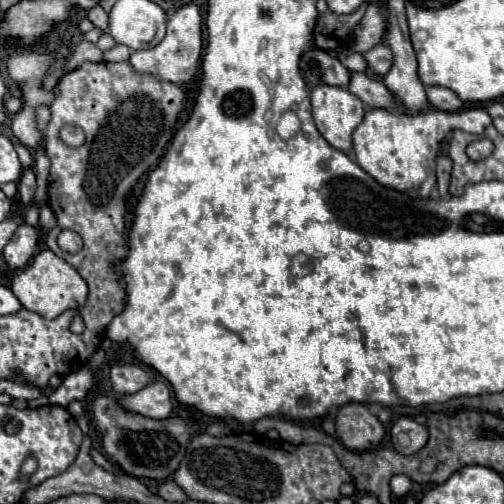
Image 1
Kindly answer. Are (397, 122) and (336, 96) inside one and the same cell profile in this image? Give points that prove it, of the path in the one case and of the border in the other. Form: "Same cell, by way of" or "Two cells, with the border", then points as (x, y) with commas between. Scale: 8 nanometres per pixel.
Two cells, with the border (352, 155), (352, 133), (354, 132), (354, 129), (358, 127), (359, 122), (363, 121), (363, 114), (366, 114), (367, 110)

